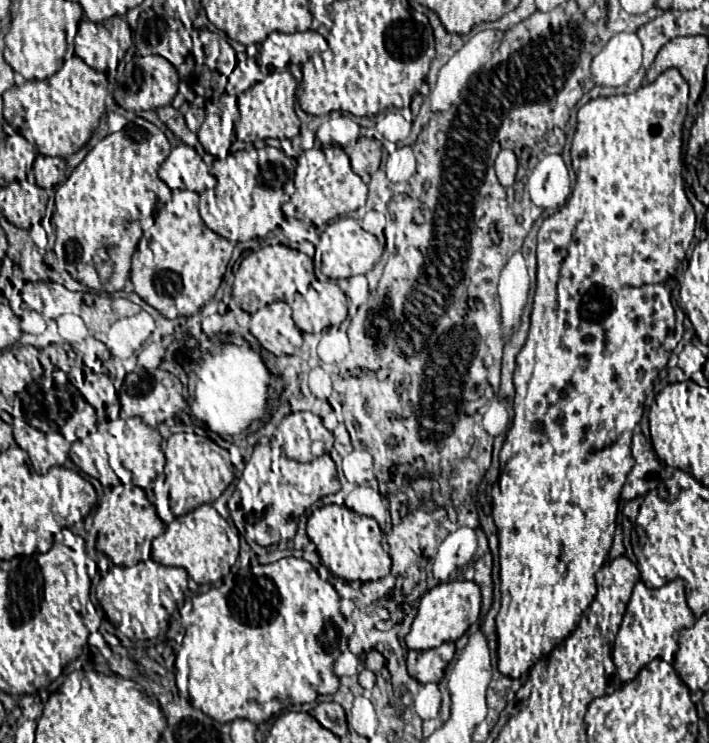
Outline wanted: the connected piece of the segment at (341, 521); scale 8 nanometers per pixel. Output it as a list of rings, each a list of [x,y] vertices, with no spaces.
[[[329,504],[311,512],[307,520],[307,536],[317,546],[321,562],[331,570],[333,576],[343,580],[371,582],[385,578],[391,570],[391,558],[381,548],[381,528],[369,516],[359,516],[353,510],[337,504]]]

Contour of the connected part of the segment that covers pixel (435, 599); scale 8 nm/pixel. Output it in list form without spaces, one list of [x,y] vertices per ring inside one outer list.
[[[475,582],[437,584],[421,598],[411,632],[405,638],[407,648],[409,650],[429,650],[429,648],[437,648],[443,642],[455,642],[479,618],[479,608],[481,608],[481,592]]]

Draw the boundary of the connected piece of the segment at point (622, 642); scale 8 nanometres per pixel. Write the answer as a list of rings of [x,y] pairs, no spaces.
[[[675,578],[661,588],[647,588],[643,582],[637,582],[613,644],[613,662],[621,682],[633,680],[643,666],[656,658],[673,662],[678,651],[679,632],[689,628],[693,622],[693,612],[685,602],[683,580]]]

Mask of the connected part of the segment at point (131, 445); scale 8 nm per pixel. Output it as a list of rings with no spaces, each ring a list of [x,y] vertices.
[[[129,418],[125,435],[127,438],[121,450],[121,462],[133,474],[135,486],[149,488],[165,466],[161,434],[149,428],[141,418]]]

